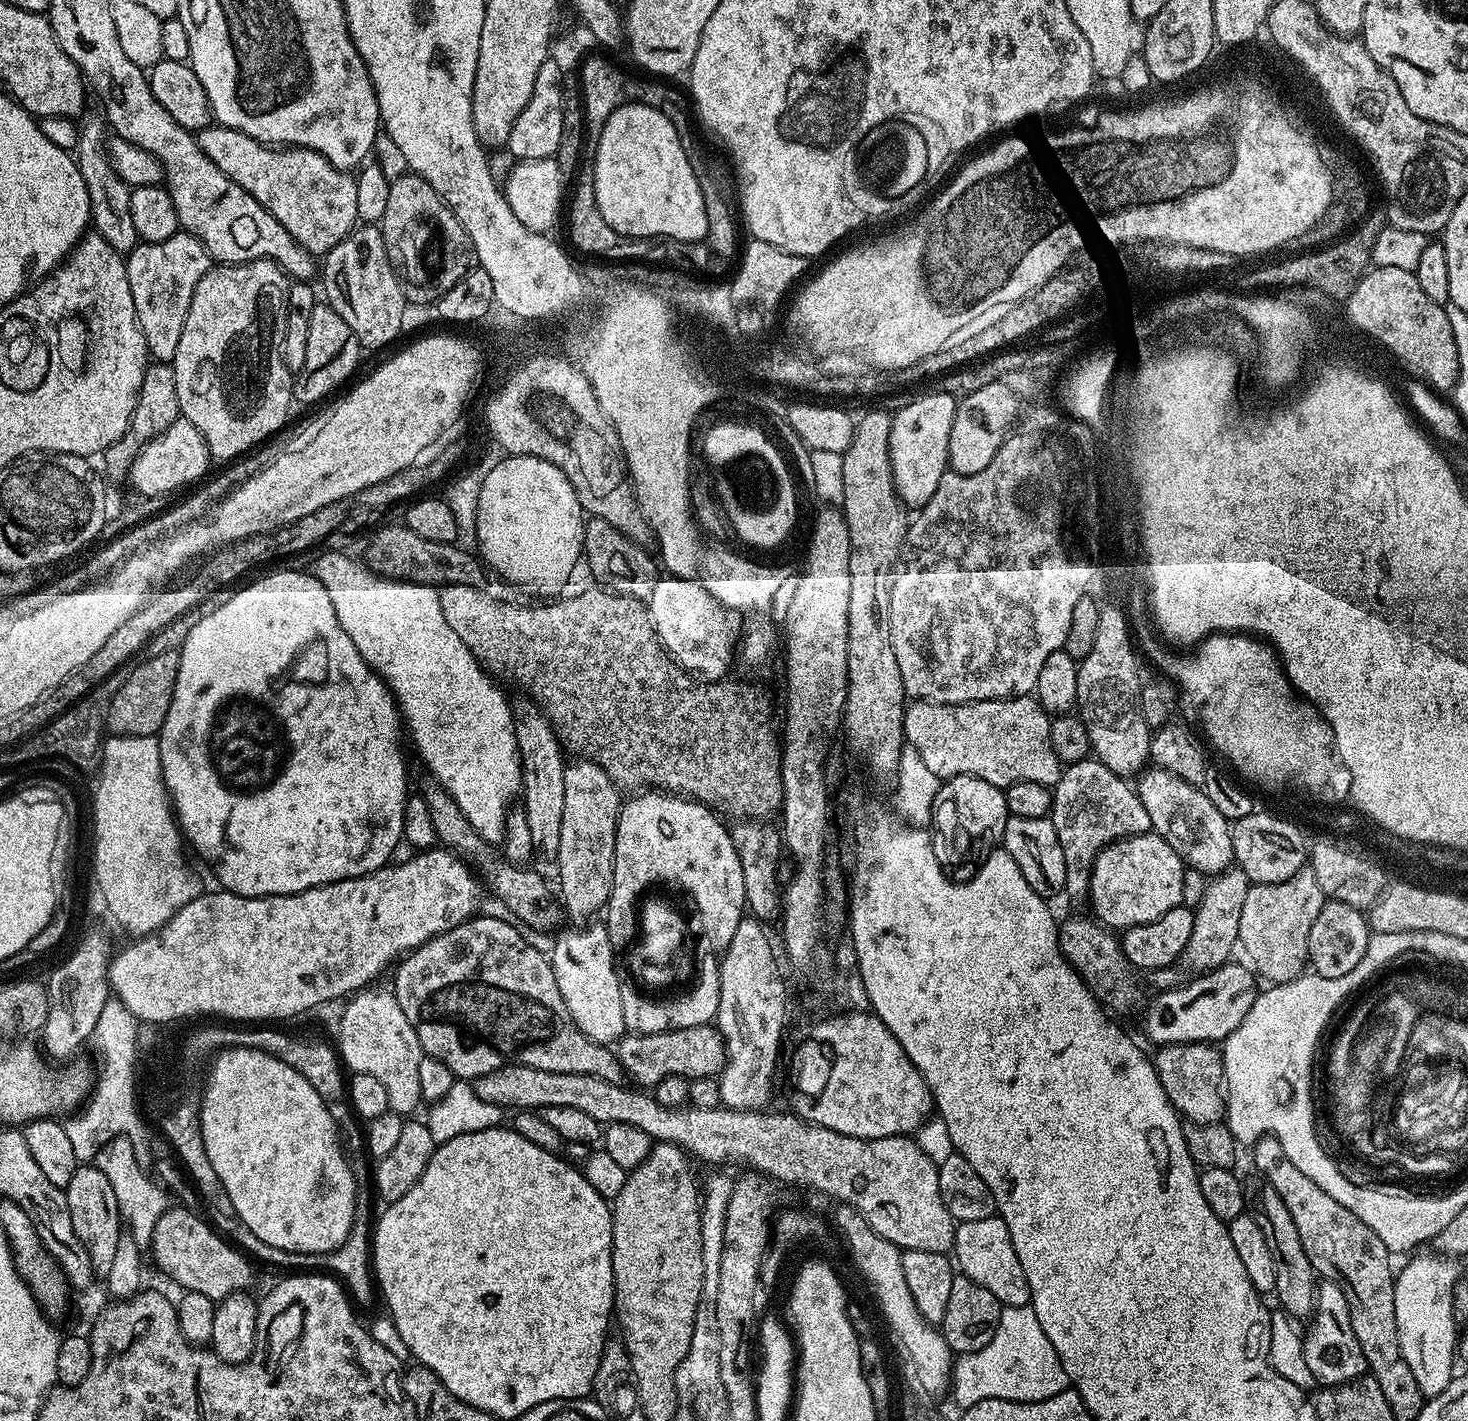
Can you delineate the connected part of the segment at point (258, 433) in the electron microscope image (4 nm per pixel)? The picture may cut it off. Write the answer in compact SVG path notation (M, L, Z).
M251 260L245 264L222 264L209 267L207 274L198 282L194 290L194 298L190 302L190 310L186 314L186 326L182 326L182 338L178 341L178 350L170 361L174 370L174 382L178 386L178 406L183 419L194 425L204 436L209 453L224 462L232 462L237 458L253 451L255 444L263 442L267 436L272 436L288 420L288 411L294 405L294 374L286 366L282 341L286 326L286 310L288 309L288 286L290 277L287 276L273 260Z

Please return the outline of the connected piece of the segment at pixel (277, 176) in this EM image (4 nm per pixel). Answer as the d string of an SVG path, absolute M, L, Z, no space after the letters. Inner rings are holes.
M219 126L201 128L195 138L196 145L207 154L210 162L274 214L296 242L313 256L320 258L334 250L334 246L357 227L356 177L338 170L322 154L308 148L269 146L238 130Z

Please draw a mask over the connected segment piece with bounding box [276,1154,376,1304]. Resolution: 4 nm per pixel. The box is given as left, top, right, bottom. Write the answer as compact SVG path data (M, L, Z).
M362 1154L359 1156L349 1157L349 1164L352 1167L352 1173L354 1174L356 1186L355 1218L351 1226L351 1233L347 1236L346 1242L344 1242L342 1246L328 1253L295 1253L280 1251L276 1254L276 1259L278 1259L282 1265L288 1267L288 1270L320 1270L323 1269L320 1267L325 1265L327 1267L325 1268L327 1271L333 1272L345 1284L349 1295L353 1298L353 1301L358 1304L359 1302L362 1304L368 1304L371 1302L373 1296L374 1298L376 1296L374 1278L372 1275L370 1237L372 1232L372 1223L374 1220L374 1212L372 1216L374 1182L372 1179L372 1168L370 1164L368 1166L368 1163L370 1163L369 1159Z

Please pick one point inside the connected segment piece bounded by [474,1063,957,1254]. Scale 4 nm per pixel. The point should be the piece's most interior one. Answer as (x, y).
(893, 1185)

